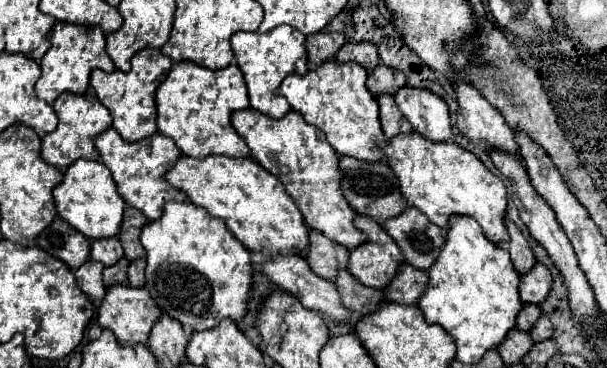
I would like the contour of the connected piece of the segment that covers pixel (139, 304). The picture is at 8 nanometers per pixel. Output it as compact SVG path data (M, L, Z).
M111 285L105 291L105 297L101 299L101 305L97 307L97 323L101 327L107 327L115 333L119 343L145 343L149 337L149 331L153 327L153 321L161 315L159 307L147 293L147 289L129 287L129 285Z

